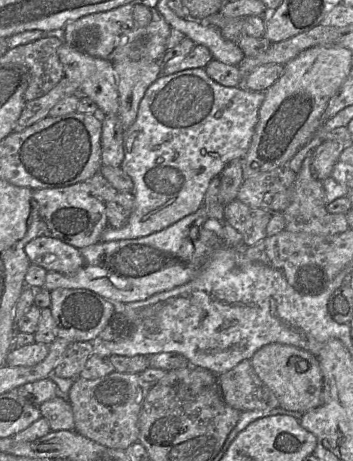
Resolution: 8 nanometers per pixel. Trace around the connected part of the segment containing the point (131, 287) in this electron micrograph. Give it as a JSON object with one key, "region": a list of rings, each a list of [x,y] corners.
{"region":[[[234,159],[220,174],[218,203],[203,204],[195,213],[145,237],[100,241],[79,249],[83,257],[81,268],[72,275],[48,271],[41,288],[50,292],[57,288],[87,289],[114,304],[125,304],[145,300],[154,294],[189,282],[199,272],[210,254],[221,248],[221,238],[204,227],[207,220],[218,221],[222,228],[222,247],[244,246],[242,235],[229,225],[224,217],[225,206],[236,200],[243,180],[243,159]]]}

